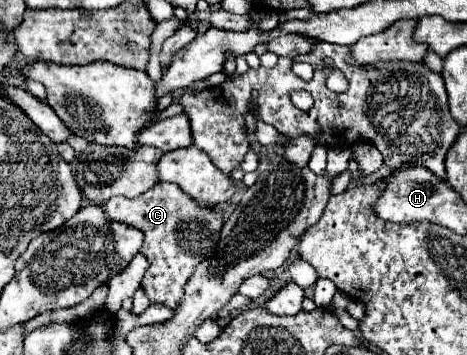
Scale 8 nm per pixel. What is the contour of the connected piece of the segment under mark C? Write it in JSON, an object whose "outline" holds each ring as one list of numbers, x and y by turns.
{"outline":[[166,182,154,184,154,188,146,190,138,198,114,196,104,204,104,208,110,220,122,220,144,232,146,250,142,250,142,254,150,260,150,268,142,280,144,292,152,304,176,308,182,300,184,286,194,272,194,266,202,262,202,258,210,256,218,244,216,234,220,234,222,228,222,214,214,208,198,206,194,200,186,198,178,186]]}

